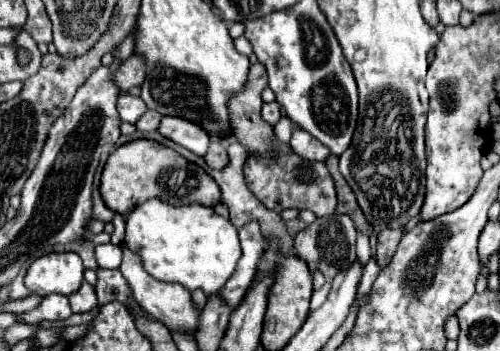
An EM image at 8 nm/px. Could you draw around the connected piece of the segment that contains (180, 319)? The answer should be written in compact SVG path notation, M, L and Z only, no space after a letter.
M124 248L124 260L122 260L122 264L120 264L120 272L122 272L122 276L126 278L126 282L128 282L130 290L132 290L134 300L138 302L138 306L140 306L146 314L154 316L154 320L162 322L162 324L168 326L170 330L180 330L180 328L184 328L184 330L190 332L190 334L196 332L196 324L198 324L200 312L194 308L194 302L192 302L192 298L190 298L190 292L186 292L186 288L182 288L182 286L178 286L178 284L162 284L162 282L154 280L150 274L146 274L140 256L134 254L134 252L130 252L128 248Z

